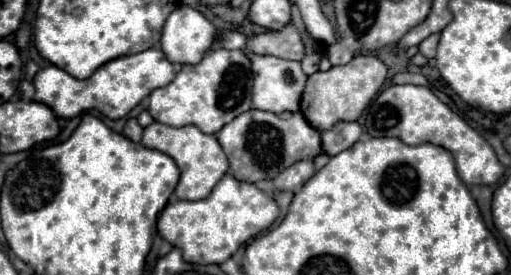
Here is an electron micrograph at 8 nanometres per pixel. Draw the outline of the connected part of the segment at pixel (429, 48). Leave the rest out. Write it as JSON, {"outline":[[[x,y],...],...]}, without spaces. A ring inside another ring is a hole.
{"outline":[[[433,33],[429,35],[423,43],[419,43],[419,53],[425,55],[425,57],[435,57],[435,49],[437,49],[437,43],[439,43],[439,33]]]}

